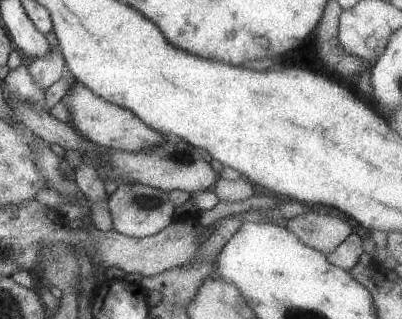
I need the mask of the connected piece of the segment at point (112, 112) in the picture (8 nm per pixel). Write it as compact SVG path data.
M73 82L68 92L60 99L70 113L69 124L86 140L101 148L121 151L149 149L163 142L161 134L147 127L134 113L117 104L105 101L89 88Z

